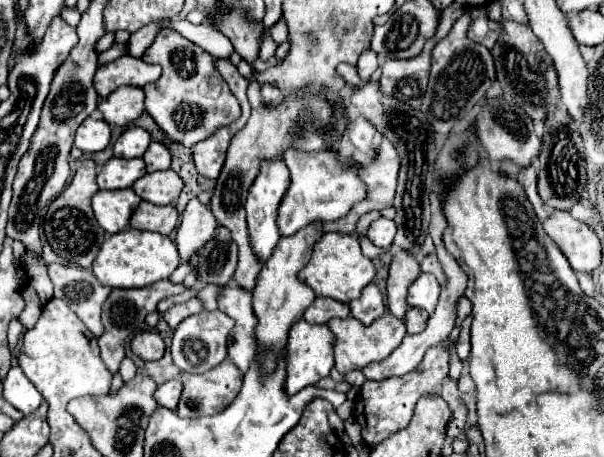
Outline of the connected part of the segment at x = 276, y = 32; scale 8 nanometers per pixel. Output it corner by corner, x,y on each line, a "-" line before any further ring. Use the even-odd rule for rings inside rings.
281,18
277,24
273,24
273,26
269,28
269,34
271,34
271,38
273,38
277,44
285,42
285,40
287,40
287,36
289,36
289,30
287,30
287,22

